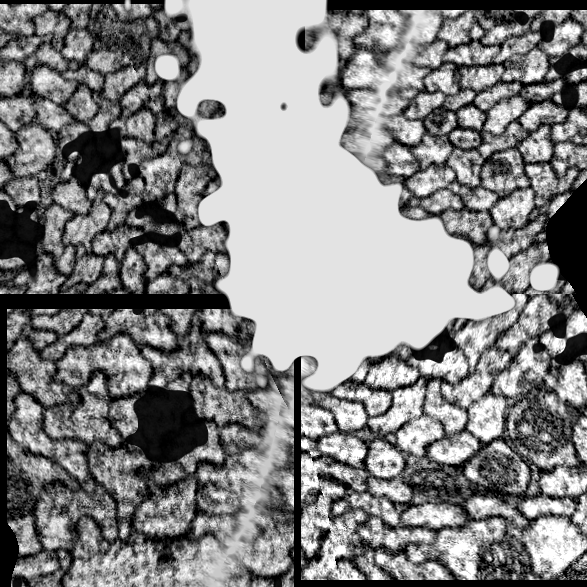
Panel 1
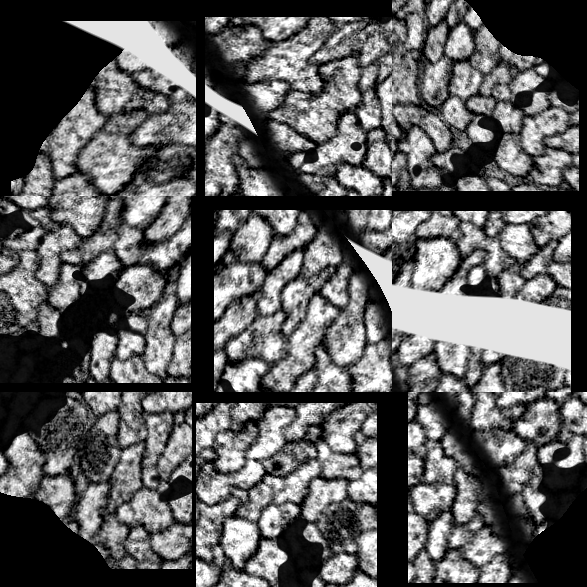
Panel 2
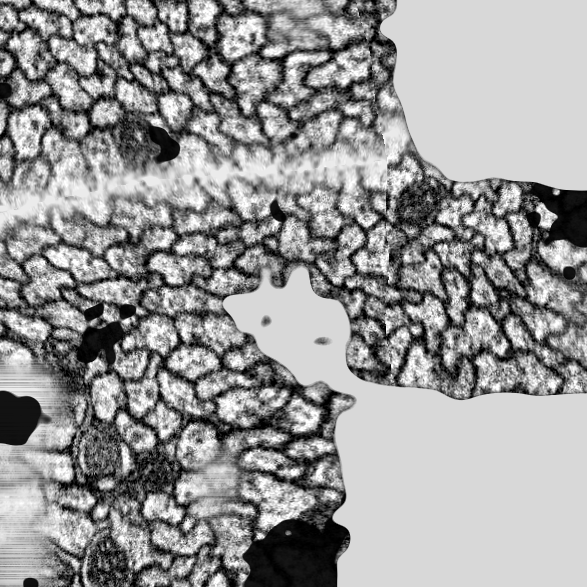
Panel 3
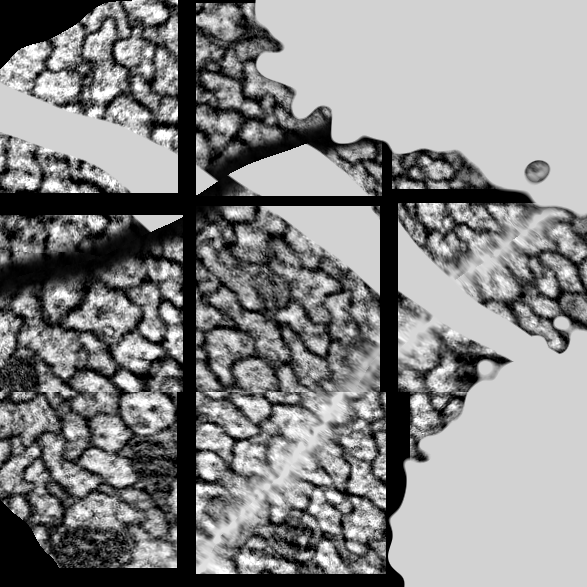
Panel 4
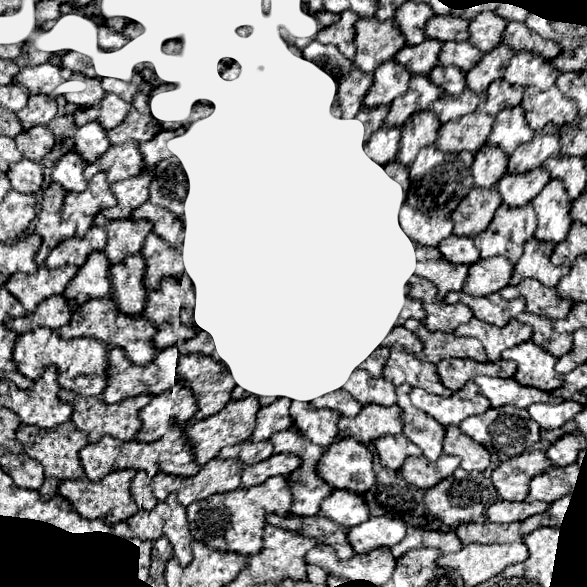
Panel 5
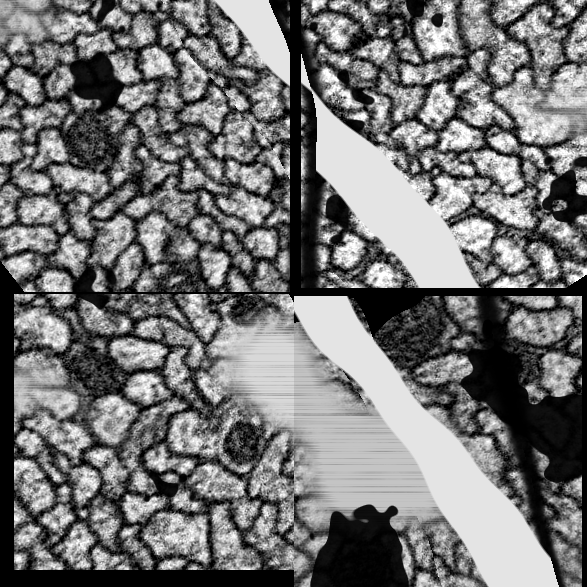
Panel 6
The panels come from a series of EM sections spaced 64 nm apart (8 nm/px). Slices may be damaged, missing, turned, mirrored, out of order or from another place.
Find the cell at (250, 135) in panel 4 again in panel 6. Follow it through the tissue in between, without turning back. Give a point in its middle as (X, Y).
(412, 136)

